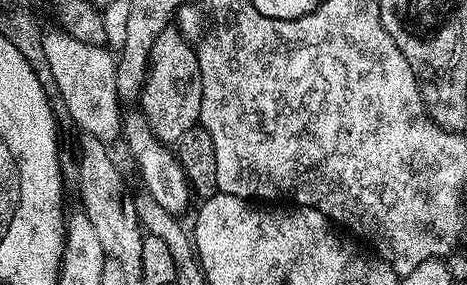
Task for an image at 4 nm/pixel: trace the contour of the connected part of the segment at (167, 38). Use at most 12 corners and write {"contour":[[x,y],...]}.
{"contour":[[176,26],[155,37],[139,108],[166,145],[198,126],[197,54]]}

